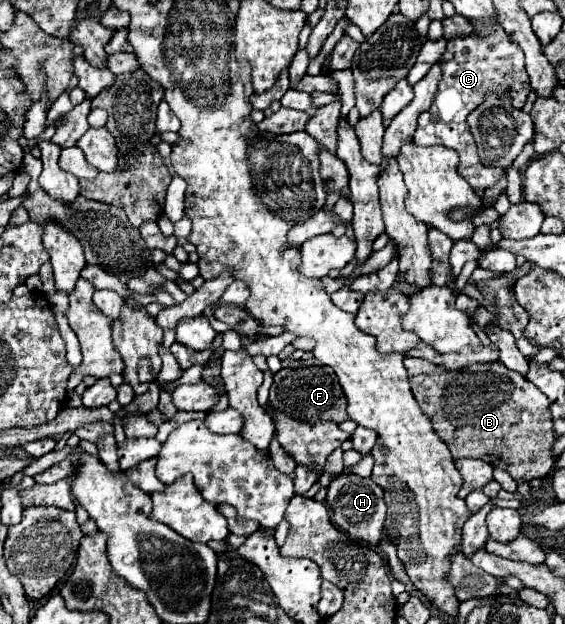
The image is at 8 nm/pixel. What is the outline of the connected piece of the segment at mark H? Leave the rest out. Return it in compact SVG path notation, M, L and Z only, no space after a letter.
M339 475L327 487L327 505L331 509L333 521L347 531L351 537L363 539L369 545L377 545L383 533L383 521L387 513L387 505L383 499L383 489L371 479L363 479L359 475Z

